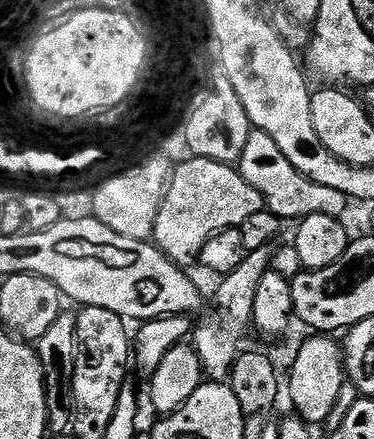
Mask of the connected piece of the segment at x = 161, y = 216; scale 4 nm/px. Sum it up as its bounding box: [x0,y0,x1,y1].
[153,156,264,266]

